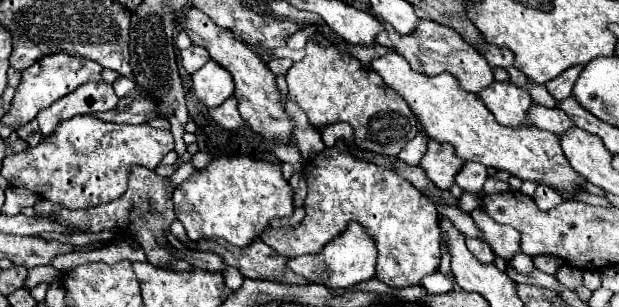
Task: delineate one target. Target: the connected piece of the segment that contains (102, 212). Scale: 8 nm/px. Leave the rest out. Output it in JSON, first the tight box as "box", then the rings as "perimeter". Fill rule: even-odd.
{"box":[46,166,176,268],"perimeter":[[[142,166],[132,168],[128,190],[118,200],[112,200],[112,202],[96,206],[96,208],[88,208],[88,210],[64,208],[56,214],[46,214],[46,216],[52,216],[54,220],[66,222],[66,224],[78,228],[80,232],[102,232],[102,230],[116,230],[116,228],[132,228],[132,234],[140,242],[150,264],[166,268],[166,262],[174,260],[174,256],[168,252],[168,248],[164,248],[164,246],[168,246],[166,232],[170,230],[170,224],[176,220],[174,208],[172,208],[172,190],[166,186],[166,180],[162,176],[158,176],[154,170],[148,170]]]}

